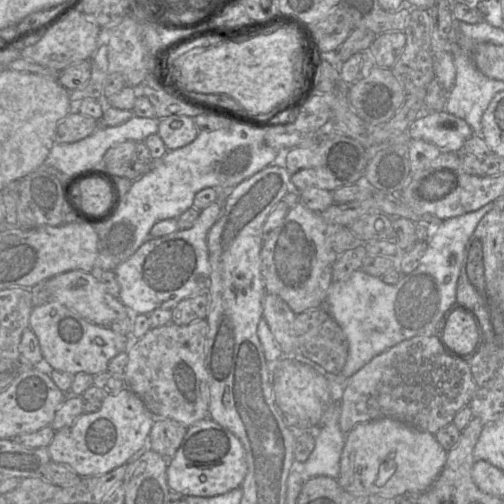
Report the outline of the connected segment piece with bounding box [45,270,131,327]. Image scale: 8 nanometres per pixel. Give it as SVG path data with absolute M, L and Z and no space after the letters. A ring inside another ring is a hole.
M71 270L55 275L47 280L47 290L51 301L56 301L79 314L87 321L102 327L108 327L114 320L123 319L131 312L119 298L110 295L90 272Z

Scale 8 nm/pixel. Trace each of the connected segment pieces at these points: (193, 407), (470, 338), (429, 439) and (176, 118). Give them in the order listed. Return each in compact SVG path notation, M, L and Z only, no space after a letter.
M200 319L188 325L169 323L151 328L143 337L132 340L127 350L128 362L123 373L125 387L134 392L155 418L176 420L186 427L209 417L210 394L205 368L208 322Z
M456 306L447 316L441 341L448 353L459 357L471 356L480 345L480 329L474 315Z
M378 418L359 423L346 434L337 481L354 496L380 495L399 499L406 492L428 490L442 471L447 454L434 434L393 418Z
M171 115L159 120L158 135L168 151L193 142L199 133L193 119L184 115Z

